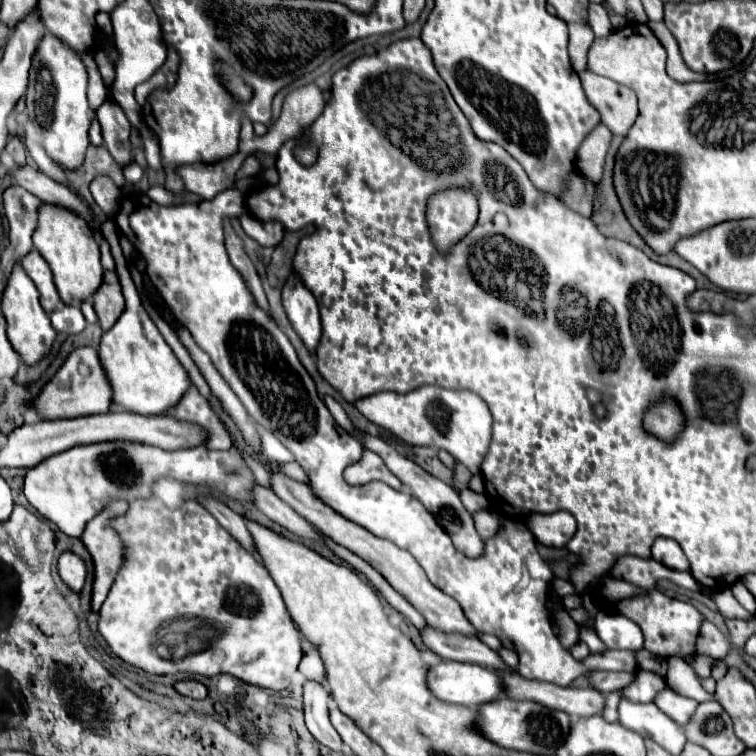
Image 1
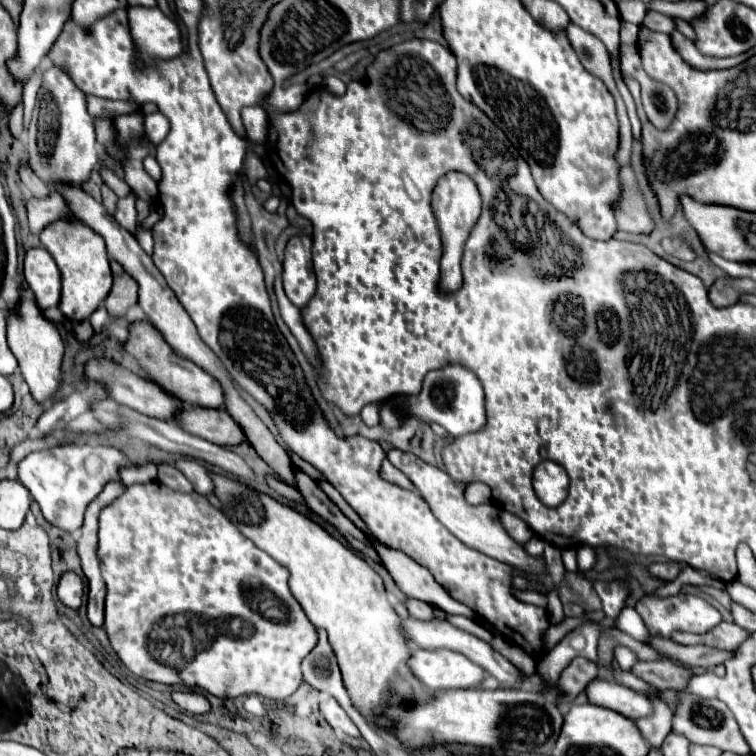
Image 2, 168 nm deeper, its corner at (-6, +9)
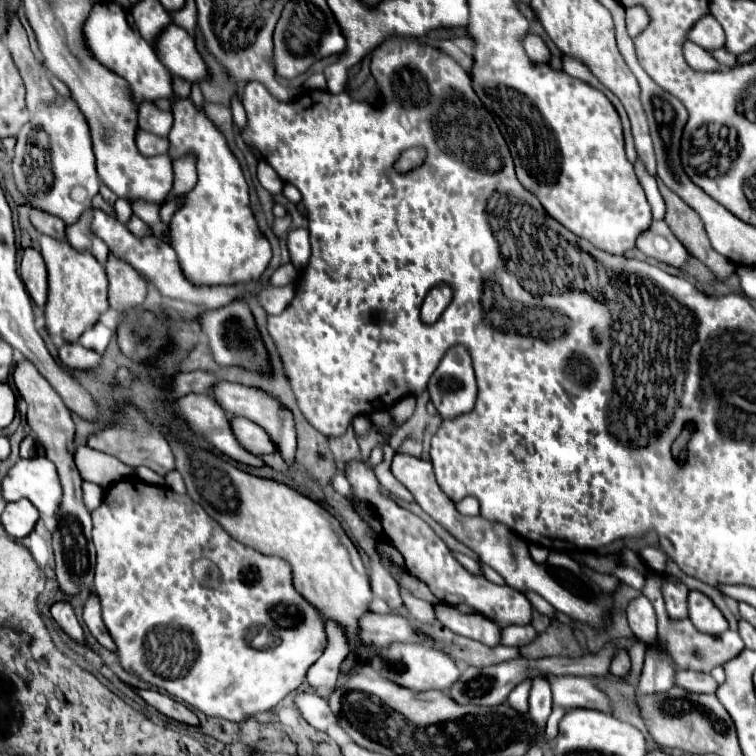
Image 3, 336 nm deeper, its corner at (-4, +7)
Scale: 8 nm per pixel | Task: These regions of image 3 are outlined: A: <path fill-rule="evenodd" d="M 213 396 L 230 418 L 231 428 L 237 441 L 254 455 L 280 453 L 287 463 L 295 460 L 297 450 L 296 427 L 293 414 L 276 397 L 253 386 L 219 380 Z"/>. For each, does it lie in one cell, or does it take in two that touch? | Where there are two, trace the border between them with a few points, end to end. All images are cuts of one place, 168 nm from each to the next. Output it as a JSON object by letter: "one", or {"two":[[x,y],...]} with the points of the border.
{"A":{"two":[[230,418],[244,416],[261,426],[273,441],[277,450]]}}

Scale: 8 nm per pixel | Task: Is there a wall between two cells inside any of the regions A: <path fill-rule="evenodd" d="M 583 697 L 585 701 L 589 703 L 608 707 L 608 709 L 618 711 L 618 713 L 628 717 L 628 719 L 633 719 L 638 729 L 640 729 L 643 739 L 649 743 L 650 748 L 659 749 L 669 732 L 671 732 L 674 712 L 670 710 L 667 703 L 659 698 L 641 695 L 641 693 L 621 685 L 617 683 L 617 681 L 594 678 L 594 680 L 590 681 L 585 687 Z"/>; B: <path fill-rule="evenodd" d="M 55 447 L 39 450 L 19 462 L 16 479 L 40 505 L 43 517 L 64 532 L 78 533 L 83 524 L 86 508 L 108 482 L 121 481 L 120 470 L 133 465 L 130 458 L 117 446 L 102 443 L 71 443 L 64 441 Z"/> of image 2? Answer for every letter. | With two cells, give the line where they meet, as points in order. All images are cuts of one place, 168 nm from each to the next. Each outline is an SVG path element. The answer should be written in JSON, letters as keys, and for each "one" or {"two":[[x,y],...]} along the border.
{"A":{"two":[[650,697],[652,711],[648,716],[642,716],[634,721]]},"B":"one"}

